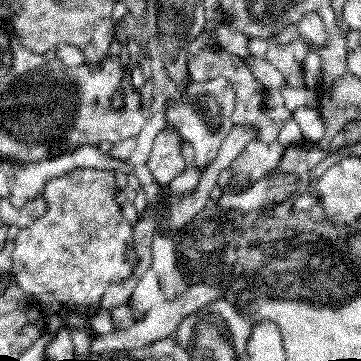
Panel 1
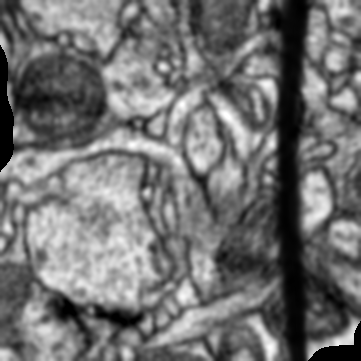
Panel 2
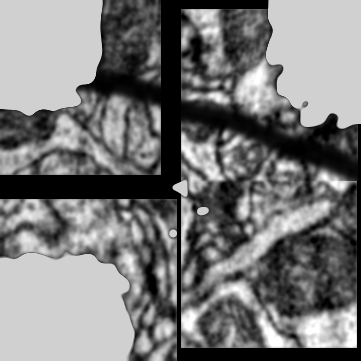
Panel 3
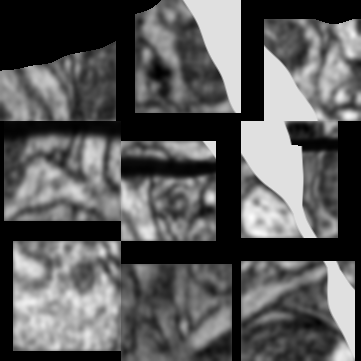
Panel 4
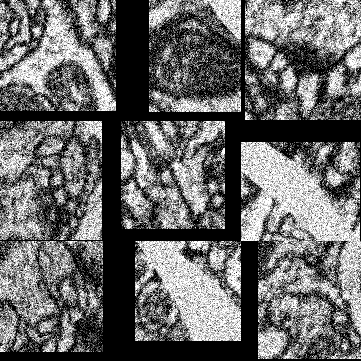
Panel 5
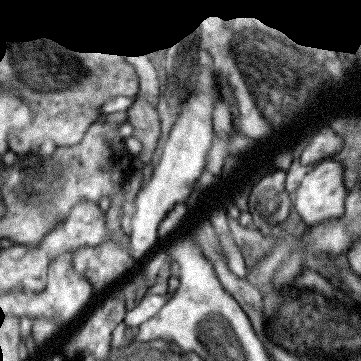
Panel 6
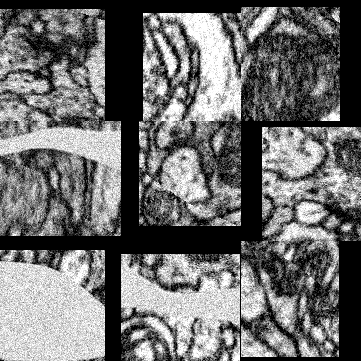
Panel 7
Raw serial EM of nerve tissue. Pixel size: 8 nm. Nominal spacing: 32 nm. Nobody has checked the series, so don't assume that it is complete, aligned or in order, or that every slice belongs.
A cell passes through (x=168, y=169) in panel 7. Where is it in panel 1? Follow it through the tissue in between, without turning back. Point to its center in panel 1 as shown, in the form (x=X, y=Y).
(x=348, y=193)

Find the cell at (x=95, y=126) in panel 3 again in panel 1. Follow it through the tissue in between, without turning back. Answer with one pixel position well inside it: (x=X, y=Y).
(x=125, y=150)

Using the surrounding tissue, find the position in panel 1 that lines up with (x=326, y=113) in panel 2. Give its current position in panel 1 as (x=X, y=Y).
(x=345, y=79)

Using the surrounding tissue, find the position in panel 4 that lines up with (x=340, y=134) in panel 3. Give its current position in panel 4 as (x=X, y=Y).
(x=308, y=128)

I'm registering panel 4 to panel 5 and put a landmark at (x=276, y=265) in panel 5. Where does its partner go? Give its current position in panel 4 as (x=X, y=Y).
(x=21, y=172)

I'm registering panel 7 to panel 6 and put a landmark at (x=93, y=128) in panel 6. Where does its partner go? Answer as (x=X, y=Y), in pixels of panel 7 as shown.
(x=54, y=202)

